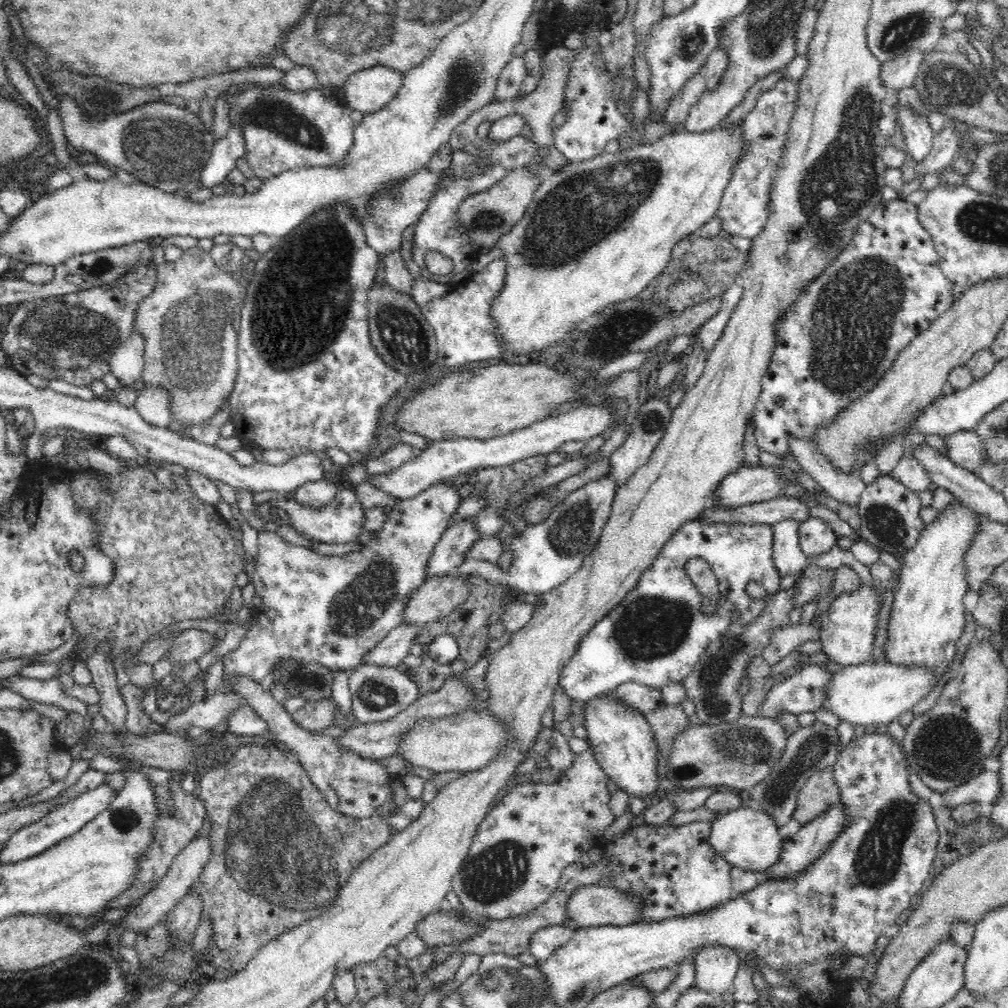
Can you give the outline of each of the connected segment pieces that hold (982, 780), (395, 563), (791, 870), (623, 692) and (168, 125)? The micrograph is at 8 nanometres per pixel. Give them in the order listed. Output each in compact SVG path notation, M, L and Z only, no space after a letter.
M988 760L984 770L976 778L968 780L966 784L960 784L958 788L954 788L950 792L942 792L941 795L945 803L953 806L953 808L959 804L968 804L972 801L990 802L994 805L1000 796L998 772L994 772L994 766Z
M460 481L441 482L438 485L434 485L430 488L426 488L424 492L414 496L413 498L406 500L398 500L391 507L386 508L388 519L385 521L384 527L378 532L374 533L375 537L371 542L362 546L360 552L348 552L343 556L321 556L318 552L312 549L304 548L304 546L296 546L296 544L290 544L282 540L278 534L269 532L264 528L266 522L266 514L262 512L258 506L258 502L254 500L254 494L248 490L237 490L236 502L238 503L238 510L242 513L242 516L246 519L246 522L258 533L258 557L256 558L256 569L251 582L255 586L255 592L261 597L262 604L255 609L255 624L249 629L248 634L241 640L240 646L224 656L220 662L223 664L223 684L220 684L216 690L218 693L230 692L230 681L228 678L234 676L234 674L243 674L253 678L258 684L261 684L263 678L268 676L272 670L274 670L276 664L280 660L288 660L290 658L298 660L299 662L314 662L320 663L322 666L326 666L334 671L340 670L340 668L354 670L358 665L362 664L363 656L374 648L384 637L388 636L394 628L398 628L402 625L402 618L404 618L404 609L407 605L410 595L426 580L425 570L428 568L428 560L436 548L436 544L442 540L442 535L450 528L450 520L453 514L460 507L460 495L459 495Z
M839 801L838 804L834 804L832 808L828 808L828 812L824 812L824 814L820 814L818 818L812 820L812 822L804 824L804 826L792 836L784 837L780 858L778 858L772 868L764 870L764 872L758 874L758 876L761 879L783 879L790 875L799 875L835 841L835 838L844 830L846 819L845 806Z
M632 681L620 684L614 690L609 691L607 696L611 696L614 700L619 700L619 702L644 714L658 708L658 705L663 702L660 688L652 688Z
M64 94L60 96L59 114L65 137L74 148L96 155L115 170L128 170L136 181L167 193L174 193L182 187L189 188L192 181L199 180L216 144L213 132L206 131L198 115L164 100L149 102L126 112L88 119L88 113L74 98L64 97Z

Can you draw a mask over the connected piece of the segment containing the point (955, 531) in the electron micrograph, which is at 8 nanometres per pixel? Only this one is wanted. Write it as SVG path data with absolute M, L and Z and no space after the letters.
M963 503L960 506L952 504L942 510L942 514L932 524L924 526L920 540L912 550L900 555L901 572L888 625L888 638L884 645L886 661L908 667L926 665L936 673L938 680L944 675L948 664L956 654L956 642L959 641L966 626L964 596L969 590L966 567L964 567L965 554L975 538L974 534L978 532L984 521L980 514L973 512Z

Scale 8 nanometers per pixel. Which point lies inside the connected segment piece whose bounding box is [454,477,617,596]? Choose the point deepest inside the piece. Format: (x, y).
(544, 555)

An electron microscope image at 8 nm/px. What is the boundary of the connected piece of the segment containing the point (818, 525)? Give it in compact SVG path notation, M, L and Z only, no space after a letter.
M809 517L799 525L799 542L803 554L814 558L826 554L837 544L838 535L822 518Z

